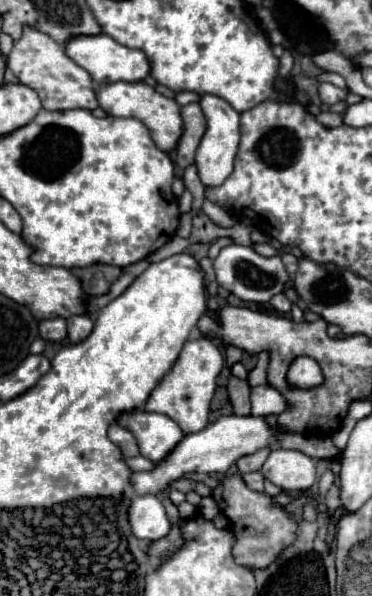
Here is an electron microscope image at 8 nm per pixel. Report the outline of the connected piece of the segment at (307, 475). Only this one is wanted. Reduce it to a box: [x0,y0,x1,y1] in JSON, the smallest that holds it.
[262,449,316,491]

